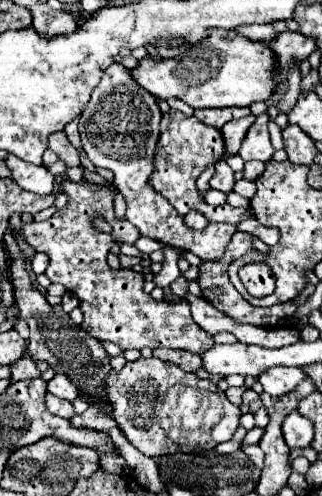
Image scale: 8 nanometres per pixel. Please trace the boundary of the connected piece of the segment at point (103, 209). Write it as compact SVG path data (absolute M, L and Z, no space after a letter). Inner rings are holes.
M64 181L62 191L68 195L68 205L56 211L48 221L24 223L22 235L36 249L50 257L46 275L50 281L62 283L80 301L84 313L82 329L98 339L116 343L120 349L184 349L190 353L202 353L214 347L212 335L194 323L190 307L186 301L170 305L166 301L156 301L144 293L144 274L128 269L112 269L106 263L106 255L112 247L112 239L118 243L134 243L140 237L139 231L129 221L118 221L112 209L112 191L88 181L72 183ZM92 215L102 215L106 223L112 225L112 233L98 231L90 219ZM124 301L142 301L144 305L124 305Z

